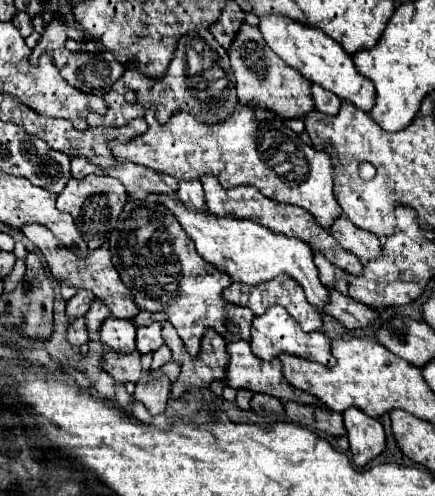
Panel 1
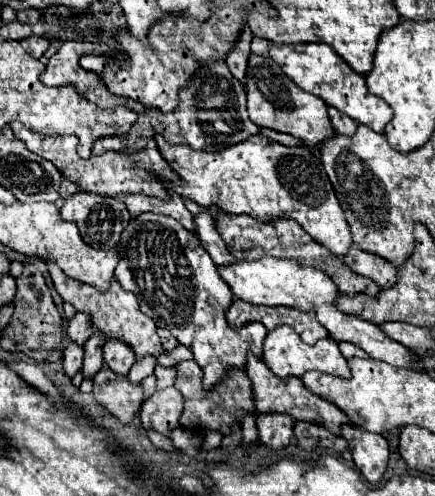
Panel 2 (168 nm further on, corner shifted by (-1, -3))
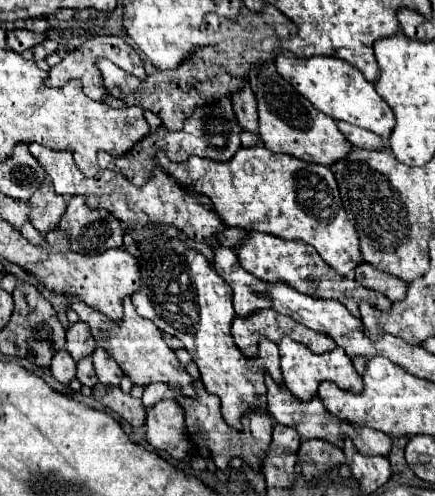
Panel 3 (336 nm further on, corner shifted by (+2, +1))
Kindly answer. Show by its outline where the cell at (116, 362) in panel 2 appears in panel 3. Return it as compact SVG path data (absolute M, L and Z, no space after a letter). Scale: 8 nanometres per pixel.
M98 347L92 355L92 363L96 369L96 377L102 385L120 385L120 379L124 377L124 373L120 371L118 363L110 357L108 351Z

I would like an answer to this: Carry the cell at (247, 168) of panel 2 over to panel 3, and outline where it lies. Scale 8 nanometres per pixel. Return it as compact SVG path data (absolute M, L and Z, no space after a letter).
M264 145L242 147L228 163L202 157L190 157L188 163L172 163L164 153L158 153L158 163L178 185L206 195L228 227L314 245L318 255L344 277L352 275L356 265L362 263L358 233L346 217L334 173L324 165L278 155Z

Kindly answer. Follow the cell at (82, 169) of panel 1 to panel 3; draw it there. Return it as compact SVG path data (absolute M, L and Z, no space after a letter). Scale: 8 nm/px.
M46 179L40 185L40 189L32 193L32 197L28 199L28 205L30 205L32 225L44 235L52 231L54 227L58 227L58 221L66 209L66 197L56 195L52 189L52 183Z

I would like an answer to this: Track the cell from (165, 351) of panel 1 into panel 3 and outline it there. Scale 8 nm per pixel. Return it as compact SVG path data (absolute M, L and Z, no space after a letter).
M152 383L152 385L148 385L146 389L144 389L144 395L142 395L142 403L144 403L144 407L152 407L152 405L156 405L156 403L160 403L162 399L168 399L170 397L170 389L168 389L168 385L164 385L164 383Z

